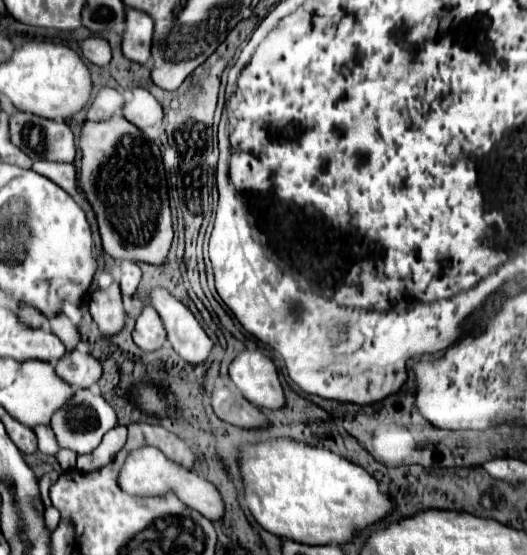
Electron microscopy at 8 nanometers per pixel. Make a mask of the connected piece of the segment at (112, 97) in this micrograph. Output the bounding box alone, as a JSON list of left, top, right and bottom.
[88,88,126,122]

